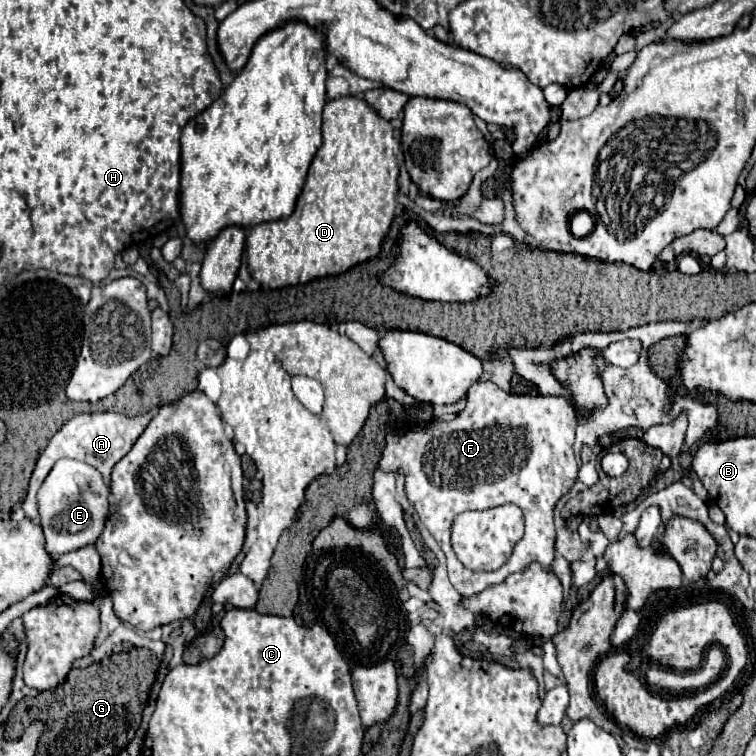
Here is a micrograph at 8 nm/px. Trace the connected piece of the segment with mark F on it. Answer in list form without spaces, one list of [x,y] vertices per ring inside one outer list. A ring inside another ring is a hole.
[[[623,339],[605,349],[585,347],[569,357],[551,361],[549,367],[553,375],[571,397],[505,395],[495,383],[479,381],[469,387],[467,407],[451,423],[437,423],[421,433],[413,427],[405,431],[405,435],[397,435],[393,427],[389,429],[379,469],[401,469],[405,473],[405,493],[419,519],[441,545],[447,557],[451,585],[461,597],[479,595],[491,585],[503,583],[511,573],[525,571],[531,563],[539,563],[545,571],[551,571],[557,535],[553,509],[559,497],[573,487],[579,471],[573,453],[579,415],[593,409],[591,401],[603,401],[603,407],[609,405],[601,373],[609,365],[631,367],[639,359],[639,353],[641,343],[637,339]],[[505,503],[515,503],[525,515],[525,535],[515,545],[513,557],[493,573],[467,571],[449,545],[449,529],[455,515]]]

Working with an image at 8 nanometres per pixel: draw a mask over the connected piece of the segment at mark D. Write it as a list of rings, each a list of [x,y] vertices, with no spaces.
[[[351,95],[327,101],[323,109],[323,145],[309,167],[309,175],[293,215],[279,221],[259,223],[249,231],[247,263],[251,277],[263,287],[277,289],[307,283],[325,275],[339,275],[377,257],[395,219],[399,193],[399,155],[401,145],[395,139],[393,125],[383,119],[373,105]]]

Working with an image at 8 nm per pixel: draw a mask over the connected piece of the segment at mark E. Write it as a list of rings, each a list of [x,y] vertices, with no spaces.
[[[59,459],[37,495],[41,527],[47,539],[45,549],[51,555],[61,555],[85,545],[93,545],[109,519],[109,493],[109,485],[103,481],[103,475],[95,467],[83,461]]]

